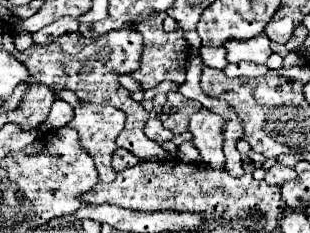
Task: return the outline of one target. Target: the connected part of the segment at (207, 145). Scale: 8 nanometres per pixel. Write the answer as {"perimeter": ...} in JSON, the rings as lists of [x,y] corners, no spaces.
{"perimeter":[[[201,108],[197,114],[193,114],[189,122],[189,132],[193,136],[191,142],[197,146],[201,160],[213,168],[223,168],[225,164],[223,126],[225,120],[207,108]]]}

